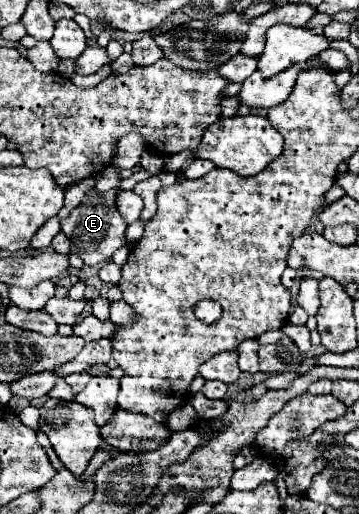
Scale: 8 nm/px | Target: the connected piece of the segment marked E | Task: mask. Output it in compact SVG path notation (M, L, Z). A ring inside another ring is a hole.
M90 188L80 206L76 206L70 216L66 220L62 220L62 232L68 236L70 240L70 250L74 254L78 254L84 264L94 266L100 262L108 262L112 258L112 254L124 246L124 232L126 232L126 222L122 222L122 216L116 210L116 198L118 190L108 190L108 192L98 192L96 188Z

